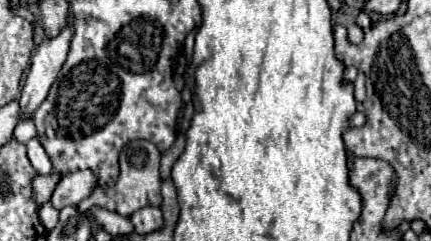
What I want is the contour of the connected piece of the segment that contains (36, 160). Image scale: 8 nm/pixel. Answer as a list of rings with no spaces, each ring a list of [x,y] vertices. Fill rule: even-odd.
[[[33,137],[31,141],[27,141],[27,157],[29,157],[31,165],[33,165],[39,173],[43,173],[43,175],[51,175],[51,173],[55,173],[53,163],[51,163],[49,155],[45,153],[45,149],[43,149],[39,137]]]

